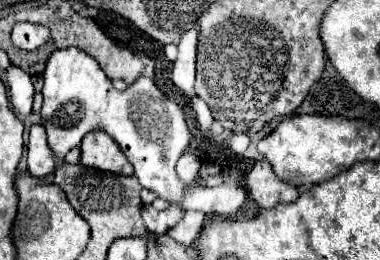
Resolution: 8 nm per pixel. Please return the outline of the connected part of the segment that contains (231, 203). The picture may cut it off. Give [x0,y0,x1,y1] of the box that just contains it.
[41,48,245,216]

